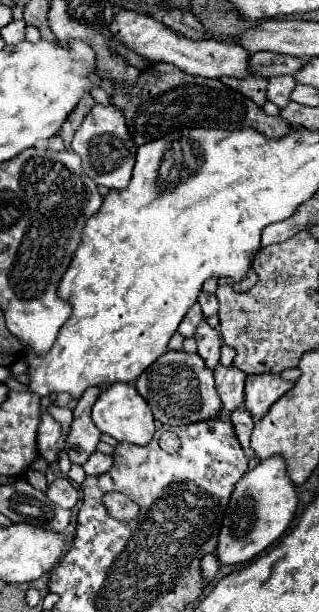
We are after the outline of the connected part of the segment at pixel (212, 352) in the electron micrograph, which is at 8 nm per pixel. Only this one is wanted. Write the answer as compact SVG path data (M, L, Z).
M202 318L202 322L196 328L196 344L198 344L198 354L204 358L208 368L216 368L220 364L220 348L222 348L222 340L220 334L208 326L206 318Z

